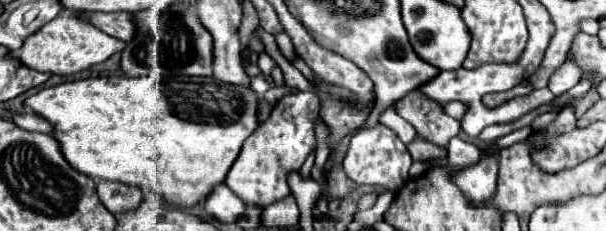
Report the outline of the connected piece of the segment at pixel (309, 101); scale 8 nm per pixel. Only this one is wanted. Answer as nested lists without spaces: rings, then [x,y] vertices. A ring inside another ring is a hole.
[[[291,93],[283,97],[269,117],[259,125],[259,129],[244,142],[242,149],[233,163],[225,185],[229,185],[247,205],[267,207],[267,201],[285,199],[291,189],[287,185],[287,175],[299,171],[305,157],[315,149],[315,129],[313,117],[319,117],[321,101],[315,93]]]

